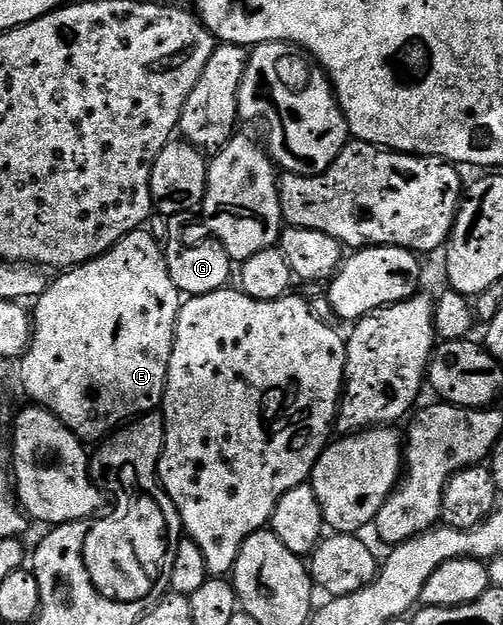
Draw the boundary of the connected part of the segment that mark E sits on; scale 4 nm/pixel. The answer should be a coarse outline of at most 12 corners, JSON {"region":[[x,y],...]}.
{"region":[[146,229],[63,270],[17,364],[102,441],[162,405],[184,299]]}

